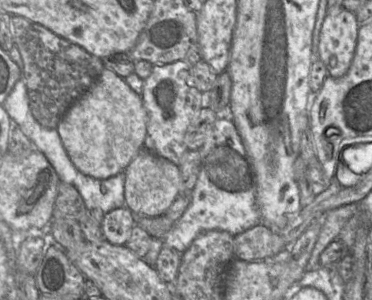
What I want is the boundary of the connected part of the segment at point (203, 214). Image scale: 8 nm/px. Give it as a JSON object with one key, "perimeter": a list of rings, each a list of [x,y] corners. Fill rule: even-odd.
{"perimeter":[[[218,115],[212,130],[199,148],[199,152],[201,159],[200,171],[196,184],[190,193],[190,204],[163,239],[153,238],[149,251],[142,258],[150,266],[155,267],[163,244],[183,253],[188,249],[193,240],[204,231],[223,230],[232,236],[236,236],[262,222],[256,201],[256,173],[254,164],[230,115]]]}

